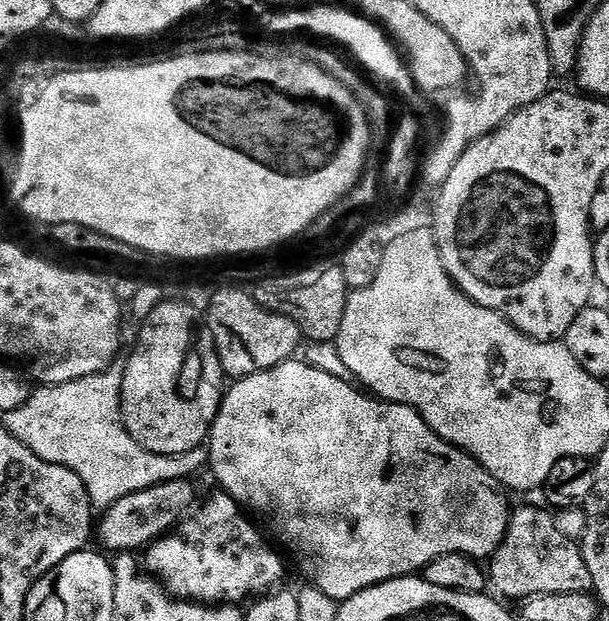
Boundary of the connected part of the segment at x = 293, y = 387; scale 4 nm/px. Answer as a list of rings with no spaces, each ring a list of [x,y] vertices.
[[[305,360],[281,362],[271,370],[262,370],[247,378],[239,378],[233,385],[231,390],[229,387],[225,391],[222,406],[218,409],[214,426],[210,430],[208,470],[214,473],[215,480],[222,485],[219,487],[235,498],[243,510],[251,515],[259,514],[262,518],[270,518],[270,526],[278,537],[277,545],[290,549],[295,564],[306,577],[305,581],[324,592],[324,596],[332,596],[334,602],[341,604],[370,586],[393,578],[417,575],[425,571],[427,564],[441,554],[466,554],[469,558],[486,560],[497,552],[498,545],[506,535],[512,513],[512,505],[506,499],[506,487],[500,485],[470,454],[436,436],[436,432],[428,428],[426,421],[411,406],[383,402],[349,381],[337,379],[336,376],[330,376],[327,372],[310,366]]]

